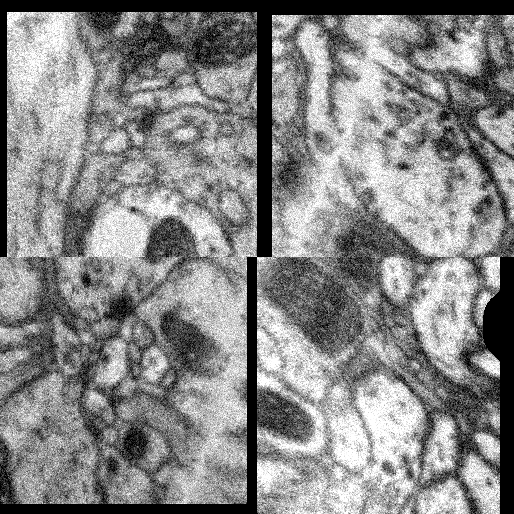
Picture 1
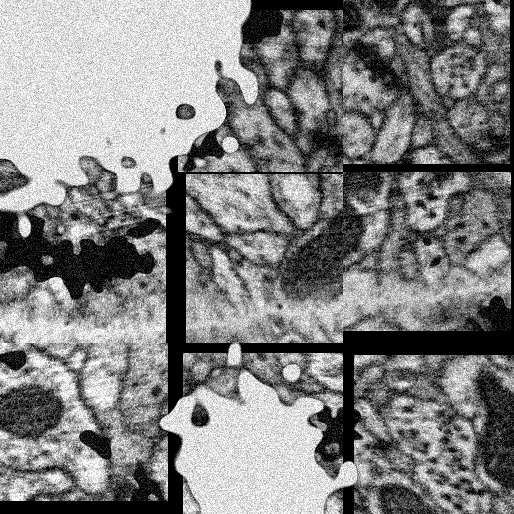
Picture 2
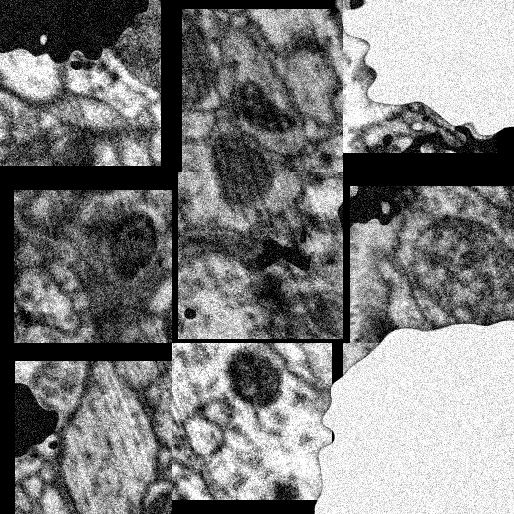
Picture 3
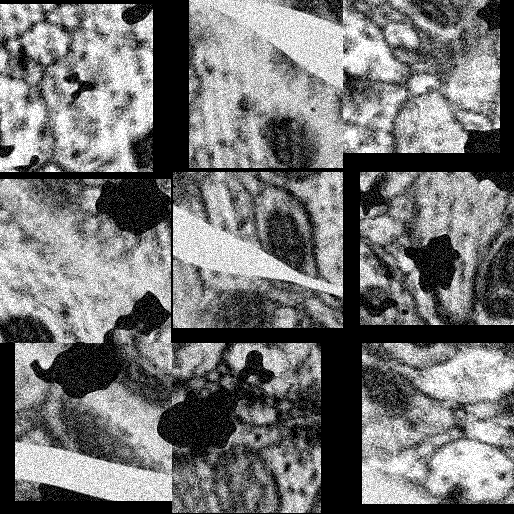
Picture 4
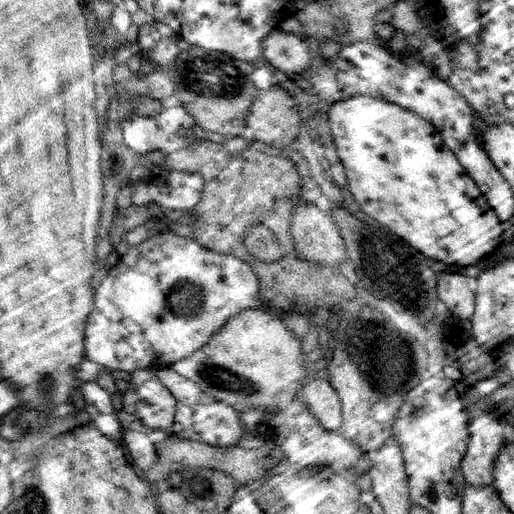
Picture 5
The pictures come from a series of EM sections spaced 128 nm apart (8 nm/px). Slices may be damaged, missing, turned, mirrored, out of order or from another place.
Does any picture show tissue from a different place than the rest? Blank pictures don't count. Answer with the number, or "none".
2

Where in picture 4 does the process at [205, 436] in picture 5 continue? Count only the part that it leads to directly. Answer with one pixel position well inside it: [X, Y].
[48, 44]

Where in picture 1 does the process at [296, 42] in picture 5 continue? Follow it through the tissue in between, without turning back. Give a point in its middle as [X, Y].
[312, 40]

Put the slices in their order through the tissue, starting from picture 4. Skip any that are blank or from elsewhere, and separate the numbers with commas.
4, 3, 1, 5

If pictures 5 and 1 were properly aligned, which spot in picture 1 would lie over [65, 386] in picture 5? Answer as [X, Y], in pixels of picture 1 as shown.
[38, 344]

